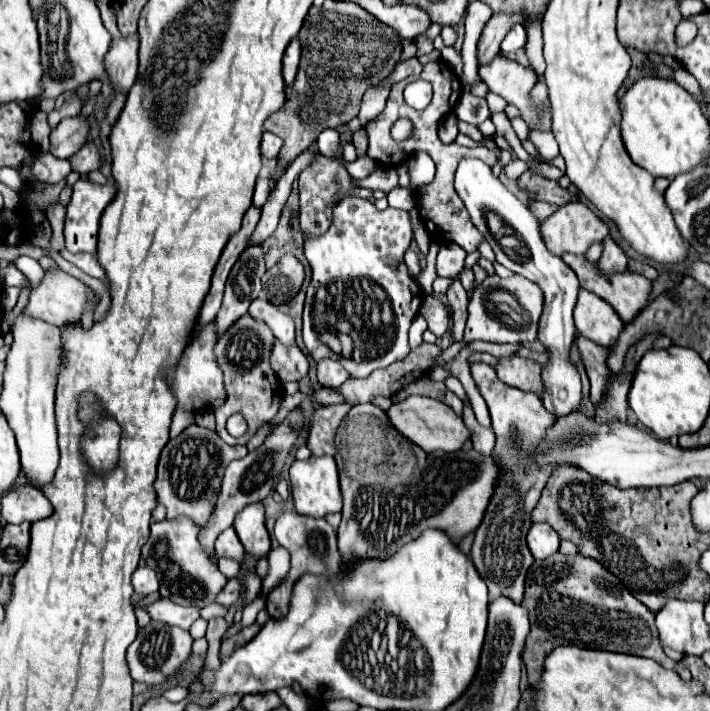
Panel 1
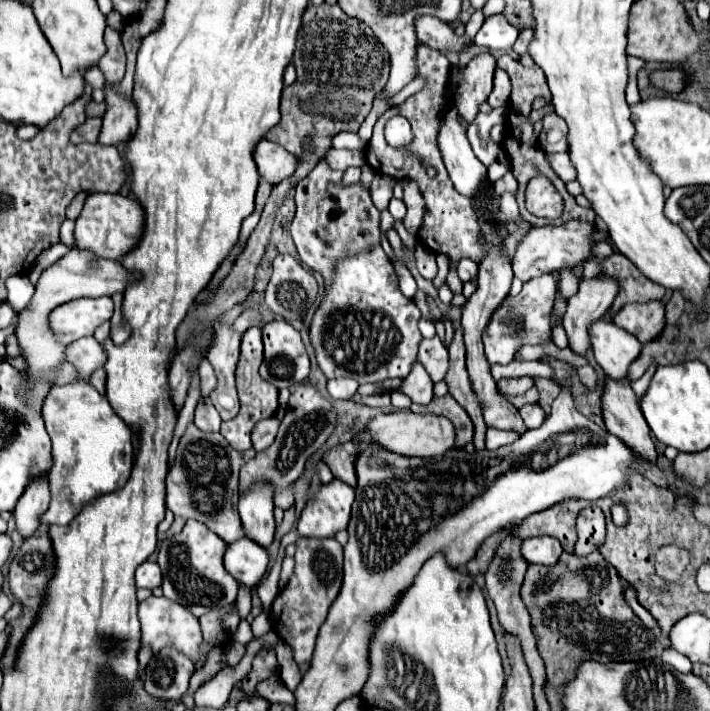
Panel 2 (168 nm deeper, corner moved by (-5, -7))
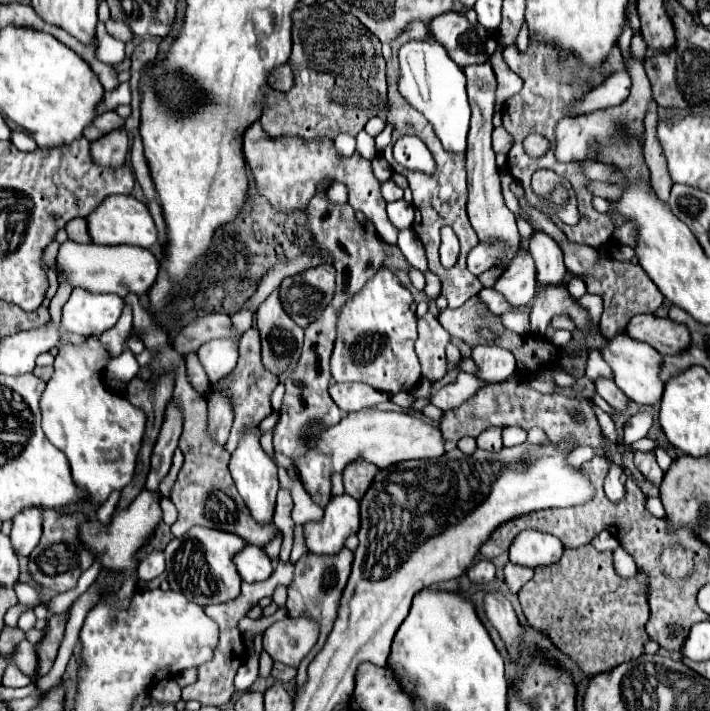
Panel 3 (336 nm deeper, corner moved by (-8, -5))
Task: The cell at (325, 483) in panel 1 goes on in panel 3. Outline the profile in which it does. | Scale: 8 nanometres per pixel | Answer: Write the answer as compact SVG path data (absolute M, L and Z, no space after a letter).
M340 495L332 497L324 509L324 517L318 523L306 523L306 545L316 555L340 553L346 539L356 535L360 529L360 507L358 501Z

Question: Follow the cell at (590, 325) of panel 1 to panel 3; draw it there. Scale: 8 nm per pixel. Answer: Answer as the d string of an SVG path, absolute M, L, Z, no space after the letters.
M620 335L614 339L608 339L608 345L602 349L604 361L614 371L616 385L636 403L640 405L660 405L662 393L664 393L664 381L660 379L660 369L664 363L664 357L652 349L650 345L644 345L636 339L630 339L628 335Z

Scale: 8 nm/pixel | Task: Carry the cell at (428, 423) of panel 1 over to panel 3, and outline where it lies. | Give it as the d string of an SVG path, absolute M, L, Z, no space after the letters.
M358 411L344 415L340 423L324 429L316 439L316 447L296 457L294 467L298 469L306 493L324 509L332 499L332 473L342 473L344 467L354 461L366 461L378 469L386 469L400 461L436 459L440 455L444 455L442 433L424 419L394 411Z

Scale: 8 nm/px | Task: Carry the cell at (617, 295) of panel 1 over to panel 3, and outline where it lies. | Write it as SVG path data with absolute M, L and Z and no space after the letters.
M636 315L628 323L628 337L652 345L662 355L678 355L690 347L690 331L670 319L654 315Z

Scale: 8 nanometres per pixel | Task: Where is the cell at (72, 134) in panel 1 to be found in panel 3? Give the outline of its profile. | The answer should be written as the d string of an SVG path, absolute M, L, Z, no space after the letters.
M106 111L100 117L96 117L96 121L92 123L92 127L88 127L84 131L84 137L88 141L96 141L96 139L104 137L106 133L116 131L116 129L122 129L122 127L124 127L124 119L116 111Z

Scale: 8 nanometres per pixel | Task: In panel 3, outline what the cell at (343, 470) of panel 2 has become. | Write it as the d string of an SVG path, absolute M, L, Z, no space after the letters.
M364 461L352 463L348 469L344 469L344 489L348 495L352 495L356 501L364 497L368 487L372 485L378 469L374 465L364 465Z

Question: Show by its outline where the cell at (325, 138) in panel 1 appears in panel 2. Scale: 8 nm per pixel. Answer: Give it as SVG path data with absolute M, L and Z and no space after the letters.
M339 133L333 137L333 147L337 149L363 149L361 139L355 133Z

